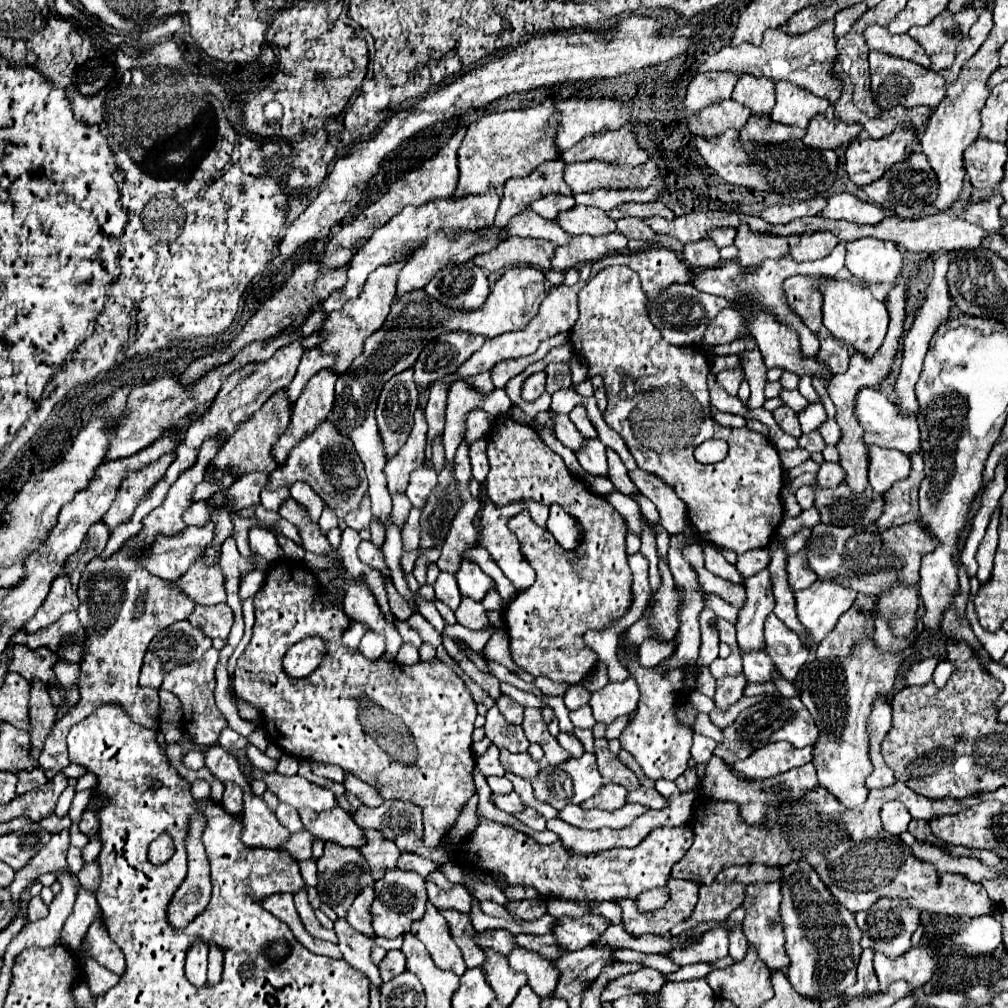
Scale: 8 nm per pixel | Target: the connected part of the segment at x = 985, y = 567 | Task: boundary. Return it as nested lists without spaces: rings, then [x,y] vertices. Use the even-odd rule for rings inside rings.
[[[999,510],[993,514],[993,518],[989,522],[989,528],[987,528],[987,534],[985,534],[985,538],[983,538],[983,542],[977,550],[977,562],[979,562],[977,578],[979,580],[987,580],[991,576],[991,570],[993,570],[993,556],[995,556],[997,540],[999,540],[997,526],[999,526]]]

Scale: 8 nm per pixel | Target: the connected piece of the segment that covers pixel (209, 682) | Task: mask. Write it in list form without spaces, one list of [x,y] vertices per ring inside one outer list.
[[[209,648],[201,660],[179,666],[171,672],[167,672],[165,682],[161,688],[171,690],[173,694],[179,696],[181,704],[183,704],[183,730],[185,734],[191,738],[193,744],[197,746],[213,746],[221,734],[223,728],[227,728],[227,720],[223,718],[223,714],[217,710],[215,706],[215,698],[213,698],[213,688],[215,688],[215,664],[217,664],[217,656],[219,652],[215,648]]]

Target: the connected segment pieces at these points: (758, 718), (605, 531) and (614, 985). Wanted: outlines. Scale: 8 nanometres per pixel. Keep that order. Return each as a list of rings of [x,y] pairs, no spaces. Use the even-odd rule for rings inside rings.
[[[765,698],[763,702],[745,708],[737,720],[723,728],[723,742],[717,744],[717,748],[713,750],[715,756],[719,756],[725,764],[733,766],[733,762],[737,760],[745,760],[751,752],[771,744],[771,742],[779,742],[779,740],[787,740],[797,748],[805,748],[817,742],[819,730],[815,726],[815,722],[811,720],[811,714],[807,712],[805,704],[799,698]]]
[[[499,416],[487,440],[489,440],[487,456],[491,464],[491,470],[487,476],[487,496],[497,508],[511,504],[515,500],[531,500],[531,498],[547,506],[559,504],[583,528],[581,546],[573,552],[565,552],[563,548],[559,548],[557,540],[547,532],[547,528],[539,528],[527,512],[521,512],[509,518],[507,522],[511,532],[521,542],[521,552],[537,572],[535,584],[529,590],[519,592],[505,608],[505,622],[509,626],[509,638],[511,638],[511,658],[519,668],[525,668],[525,672],[535,678],[545,676],[553,682],[579,684],[587,674],[591,674],[591,670],[597,664],[597,654],[583,642],[583,634],[587,630],[601,630],[603,626],[611,626],[629,610],[633,602],[633,594],[631,594],[633,578],[627,566],[623,518],[603,496],[597,496],[595,492],[591,492],[585,480],[571,474],[563,464],[563,458],[551,452],[551,448],[547,448],[543,440],[539,440],[539,434],[535,434],[533,428],[511,420],[511,416]]]
[[[643,968],[639,972],[611,980],[611,984],[607,984],[607,988],[603,990],[601,1000],[615,1002],[617,998],[629,996],[629,994],[657,994],[663,984],[665,984],[665,980],[663,980],[661,972],[657,972],[653,968]]]

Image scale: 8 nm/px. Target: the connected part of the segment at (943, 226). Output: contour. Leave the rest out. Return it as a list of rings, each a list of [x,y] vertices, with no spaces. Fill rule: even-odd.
[[[947,210],[943,214],[913,218],[913,220],[891,216],[877,226],[863,226],[863,224],[853,224],[853,222],[845,222],[845,220],[827,220],[823,216],[809,216],[803,220],[795,220],[793,224],[781,226],[779,234],[813,234],[813,232],[821,232],[821,230],[829,230],[843,242],[853,242],[863,236],[873,236],[875,240],[889,240],[897,248],[905,248],[909,252],[925,252],[925,254],[933,254],[933,252],[941,252],[941,250],[943,252],[973,250],[973,248],[979,248],[983,244],[983,240],[987,238],[987,232],[983,232],[983,228],[969,224],[965,218],[957,216],[953,210]]]

